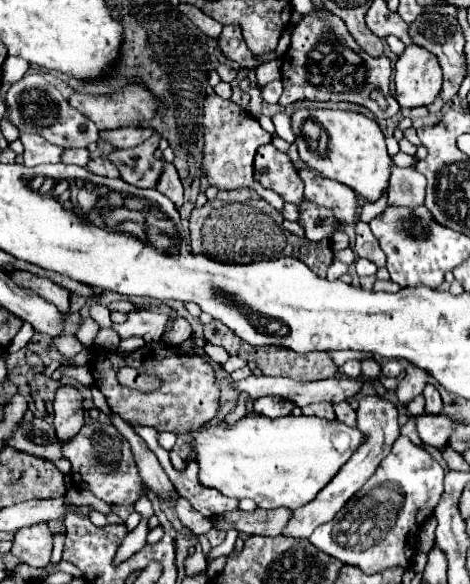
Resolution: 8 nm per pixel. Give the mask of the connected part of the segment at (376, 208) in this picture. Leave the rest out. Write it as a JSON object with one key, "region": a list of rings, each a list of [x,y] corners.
{"region":[[[381,197],[381,199],[375,201],[375,203],[365,203],[365,205],[361,205],[361,209],[359,209],[359,219],[365,221],[365,223],[369,223],[373,217],[381,215],[381,213],[385,211],[385,207],[387,207],[387,197]]]}

